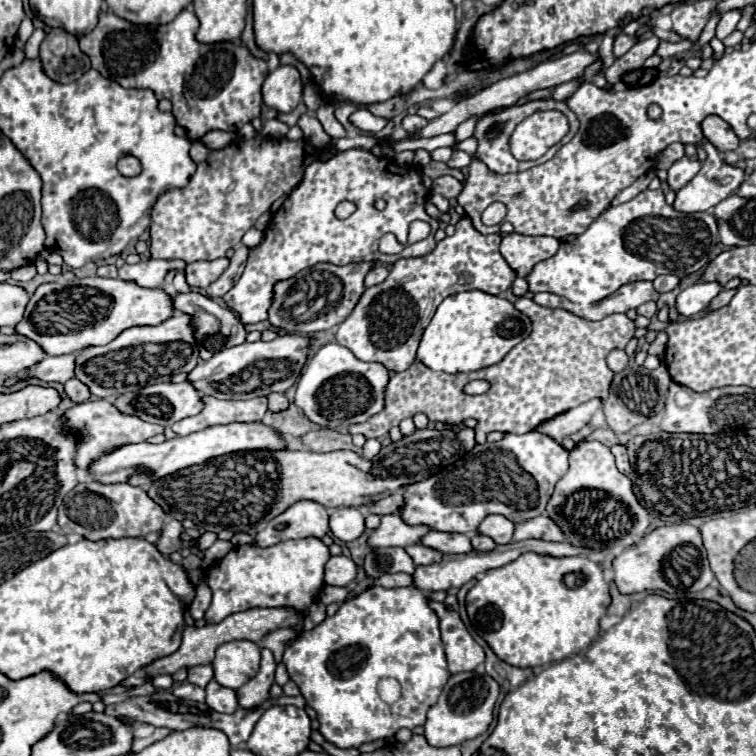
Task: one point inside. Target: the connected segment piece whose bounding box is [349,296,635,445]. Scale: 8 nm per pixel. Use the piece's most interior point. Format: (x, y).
(562, 364)

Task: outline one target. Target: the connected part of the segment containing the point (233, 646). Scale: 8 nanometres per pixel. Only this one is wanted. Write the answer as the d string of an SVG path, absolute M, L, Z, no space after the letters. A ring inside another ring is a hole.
M235 640L221 644L217 648L217 656L213 660L215 680L225 688L241 688L255 672L259 672L261 650L255 642Z

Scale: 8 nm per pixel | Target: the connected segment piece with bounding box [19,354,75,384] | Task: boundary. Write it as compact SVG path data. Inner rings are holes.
M75 354L65 356L47 356L47 360L41 360L31 372L19 374L19 376L37 376L45 382L61 382L75 378Z

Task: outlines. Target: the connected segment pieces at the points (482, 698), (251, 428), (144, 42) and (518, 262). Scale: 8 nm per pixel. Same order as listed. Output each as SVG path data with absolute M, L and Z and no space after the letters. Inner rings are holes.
M461 672L453 674L445 684L439 702L427 712L425 738L435 748L447 748L473 740L487 732L493 720L493 708L499 696L499 684L483 672Z
M231 422L231 424L221 424L221 426L211 426L205 428L203 432L195 432L191 436L185 438L173 438L173 440L165 440L163 444L129 444L123 448L117 448L115 452L109 452L107 456L103 456L103 460L97 460L91 468L89 474L93 478L97 478L103 484L115 484L115 482L127 482L133 486L141 486L147 488L147 484L151 484L157 478L163 478L167 474L173 474L181 468L193 466L193 464L201 464L205 460L223 456L223 454L233 454L233 452L241 452L241 450L267 450L267 452L277 452L277 450L285 450L285 440L281 438L281 434L263 424L263 422Z
M183 10L173 22L165 26L137 26L113 12L101 12L99 24L93 32L79 38L79 46L91 58L91 66L105 78L119 82L123 88L149 88L159 100L173 104L173 116L185 128L189 140L199 140L211 130L237 132L261 112L261 84L267 78L267 64L251 56L243 44L201 44L195 40L197 16L193 10Z
M507 234L501 242L501 254L513 272L521 278L527 278L535 264L551 258L559 250L559 240L553 236L525 236L525 234Z

